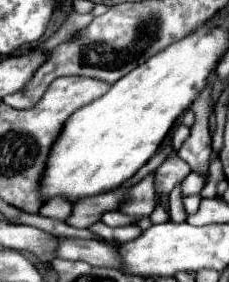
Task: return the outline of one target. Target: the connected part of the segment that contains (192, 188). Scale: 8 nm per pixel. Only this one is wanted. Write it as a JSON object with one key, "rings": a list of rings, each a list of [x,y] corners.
{"rings":[[[191,171],[191,173],[181,181],[181,195],[183,195],[183,197],[187,197],[187,195],[199,195],[201,189],[203,189],[203,183],[205,183],[205,177]]]}

